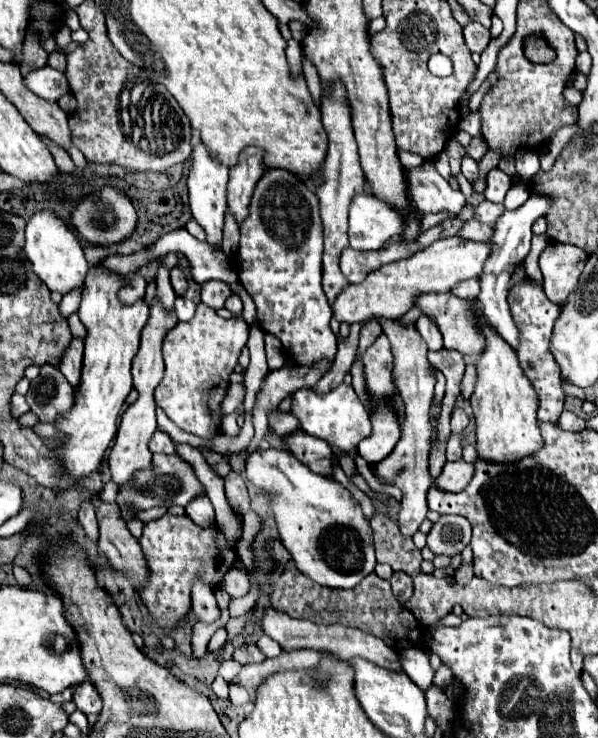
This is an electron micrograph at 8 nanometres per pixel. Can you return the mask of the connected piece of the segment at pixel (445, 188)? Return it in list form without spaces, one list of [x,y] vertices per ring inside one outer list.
[[[426,161],[422,169],[406,169],[406,175],[412,205],[422,213],[450,213],[450,217],[456,219],[464,209],[464,195],[450,189],[448,181],[434,169],[432,161]]]

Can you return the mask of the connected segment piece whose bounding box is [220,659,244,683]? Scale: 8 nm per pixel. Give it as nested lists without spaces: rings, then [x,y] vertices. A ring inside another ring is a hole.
[[[228,659],[228,661],[222,661],[222,665],[220,665],[220,675],[230,683],[230,679],[236,675],[236,673],[240,673],[242,671],[242,663],[238,663],[238,661],[234,661],[234,659]]]

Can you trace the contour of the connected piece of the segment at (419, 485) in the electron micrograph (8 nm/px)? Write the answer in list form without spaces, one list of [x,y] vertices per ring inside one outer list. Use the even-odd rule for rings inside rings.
[[[386,319],[382,323],[384,333],[388,335],[390,343],[392,343],[392,353],[396,357],[394,363],[394,381],[396,387],[404,399],[406,405],[406,419],[404,419],[404,427],[402,427],[402,437],[396,443],[394,451],[380,463],[376,463],[374,467],[374,475],[380,481],[388,481],[394,487],[402,489],[402,511],[400,511],[400,531],[404,535],[414,535],[420,527],[420,523],[426,519],[428,513],[428,505],[426,505],[426,491],[432,485],[432,477],[428,473],[428,455],[430,455],[430,437],[432,437],[432,427],[430,427],[430,403],[434,397],[434,375],[432,375],[432,365],[426,359],[428,347],[426,343],[420,339],[418,331],[414,329],[414,325],[402,327],[396,321]]]

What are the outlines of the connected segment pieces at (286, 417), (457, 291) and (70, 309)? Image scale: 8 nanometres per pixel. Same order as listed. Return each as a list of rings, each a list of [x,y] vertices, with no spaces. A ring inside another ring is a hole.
[[[278,407],[272,409],[272,413],[268,415],[268,423],[270,427],[280,435],[290,435],[292,431],[298,431],[300,429],[300,421],[292,415],[292,413],[286,413],[286,411],[280,411]]]
[[[476,280],[465,281],[455,285],[451,291],[460,298],[477,297],[480,293],[480,284]]]
[[[78,287],[78,289],[72,289],[68,291],[62,301],[60,301],[60,311],[64,317],[68,317],[70,313],[76,313],[78,311],[78,305],[80,305],[80,297],[82,297],[82,289],[84,287]]]

